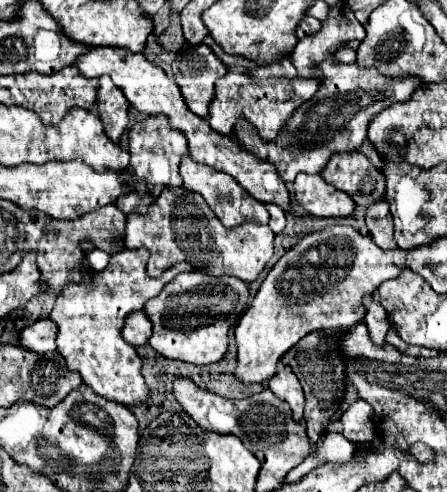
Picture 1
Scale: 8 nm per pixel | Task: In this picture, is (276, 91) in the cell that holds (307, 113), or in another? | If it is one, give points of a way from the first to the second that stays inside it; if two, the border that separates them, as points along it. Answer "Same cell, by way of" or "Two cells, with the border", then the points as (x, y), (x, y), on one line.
Two cells, with the border (275, 139), (278, 132), (284, 127), (284, 124), (295, 113), (296, 108), (299, 108), (304, 102), (313, 99), (317, 94), (321, 84), (320, 80)

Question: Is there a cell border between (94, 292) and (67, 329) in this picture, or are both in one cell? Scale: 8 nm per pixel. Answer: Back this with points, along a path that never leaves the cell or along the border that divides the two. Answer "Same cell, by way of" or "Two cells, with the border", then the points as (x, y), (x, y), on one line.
Same cell, by way of (97, 323)

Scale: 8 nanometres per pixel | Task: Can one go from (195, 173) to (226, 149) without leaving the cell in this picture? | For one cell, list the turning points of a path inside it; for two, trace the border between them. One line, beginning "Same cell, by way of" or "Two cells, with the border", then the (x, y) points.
Two cells, with the border (188, 155), (192, 160), (200, 164), (205, 164), (206, 166), (216, 168), (217, 171), (229, 174), (253, 198)

